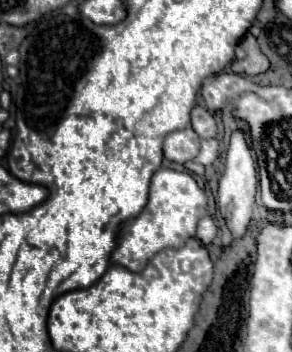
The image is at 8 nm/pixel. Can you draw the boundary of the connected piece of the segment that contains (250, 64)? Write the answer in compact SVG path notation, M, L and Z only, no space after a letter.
M246 34L240 42L240 46L244 48L246 58L232 62L232 72L234 74L262 74L270 68L268 58L262 54L262 50L258 48L258 42L252 34Z

